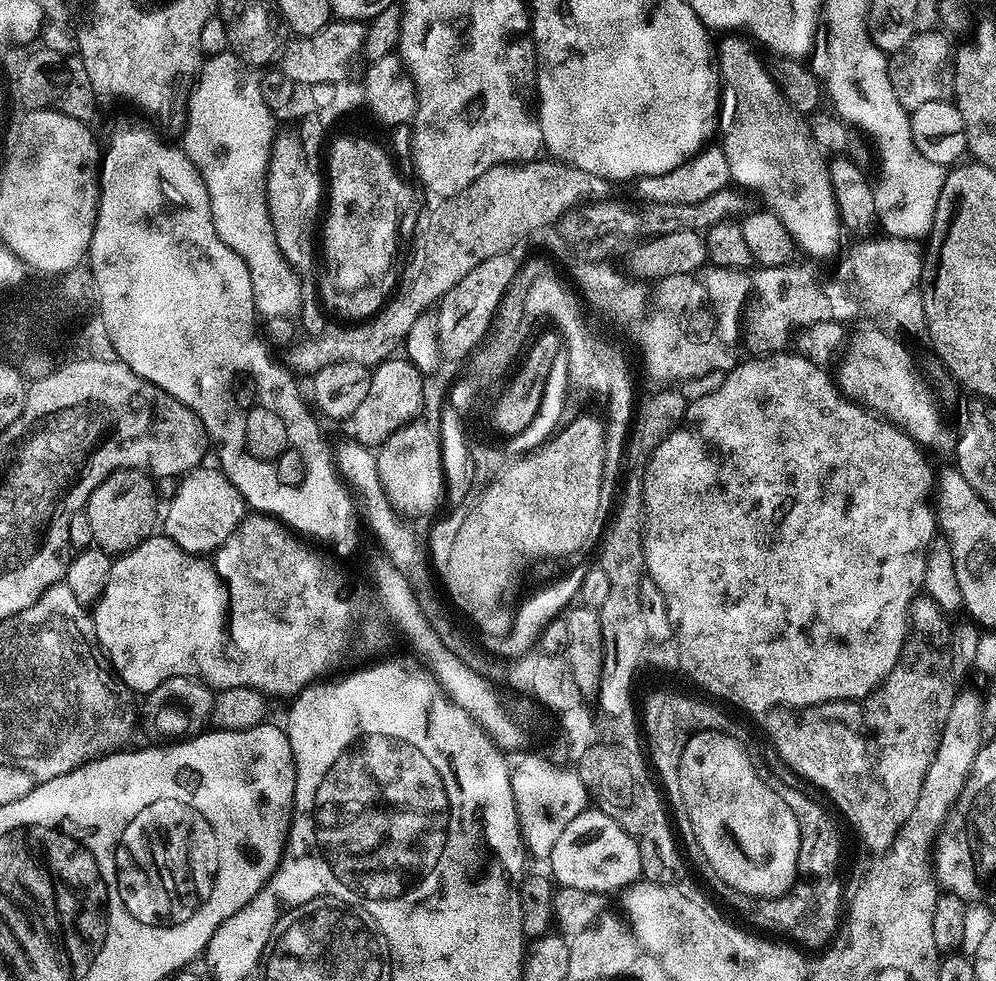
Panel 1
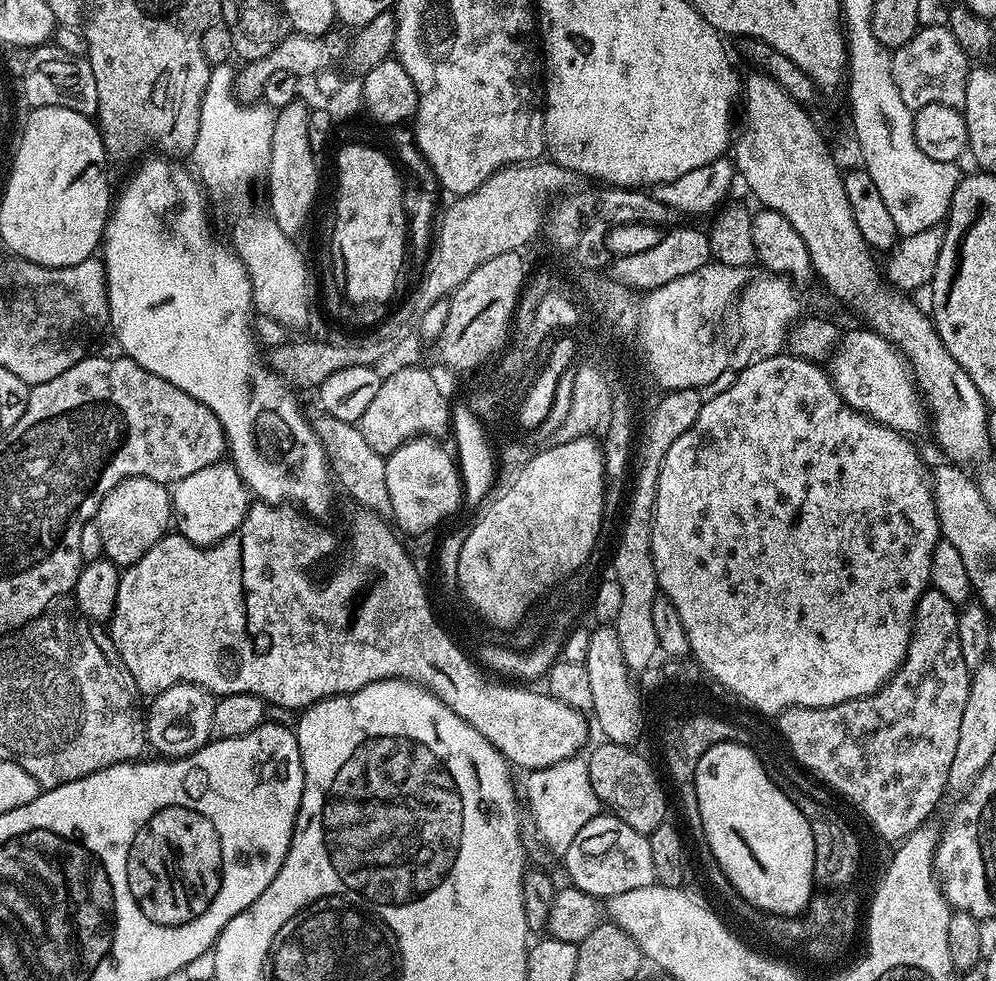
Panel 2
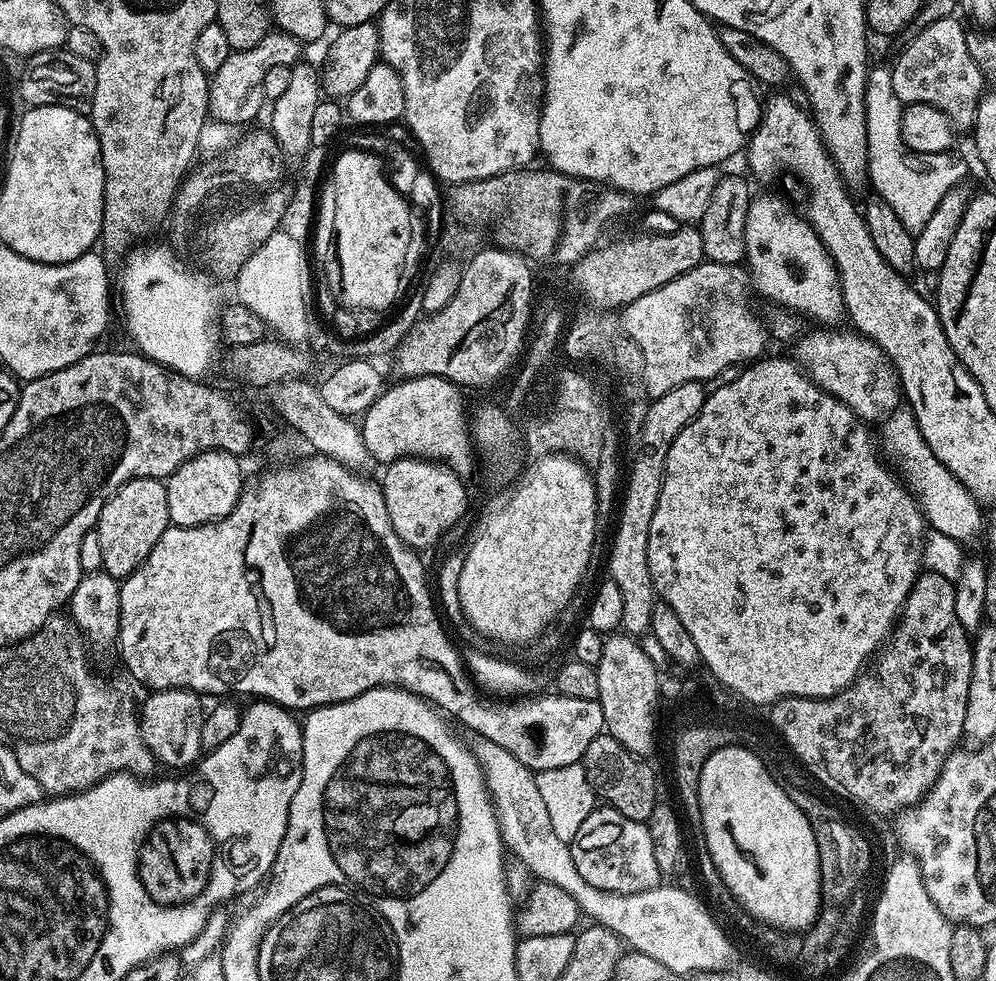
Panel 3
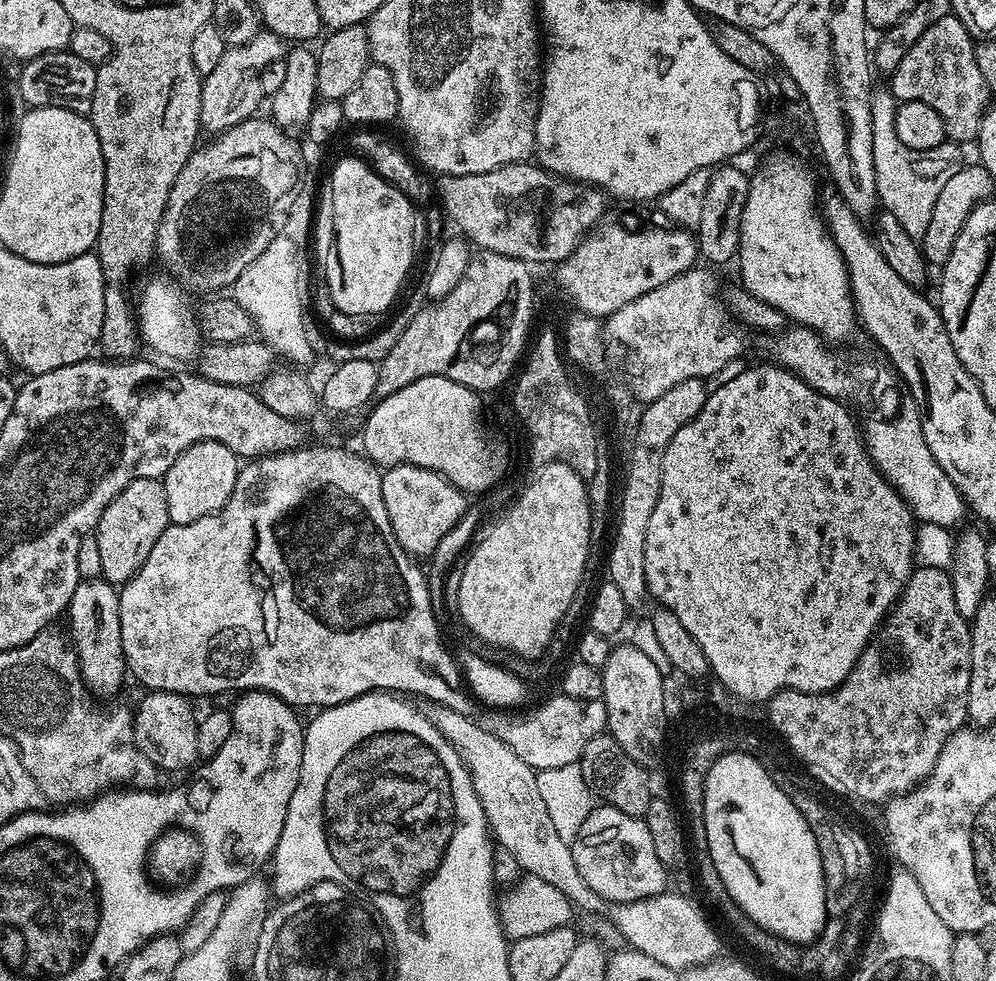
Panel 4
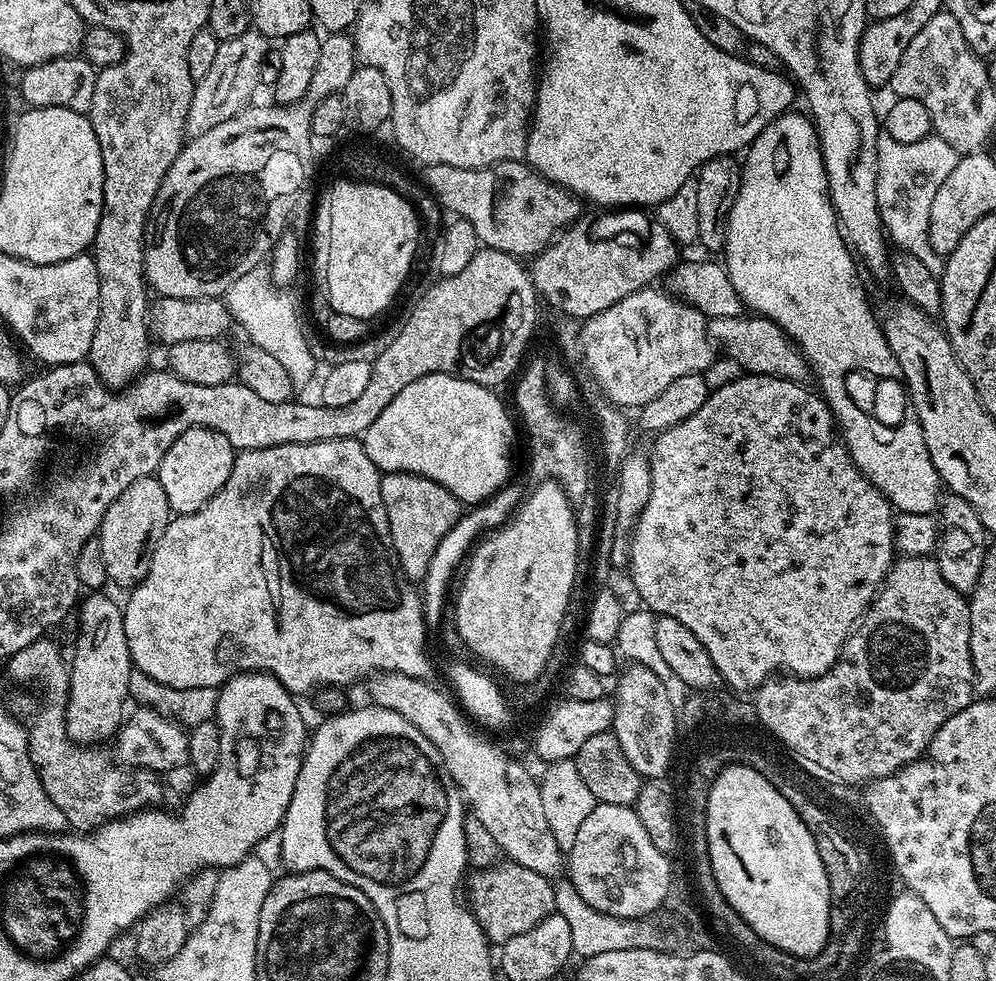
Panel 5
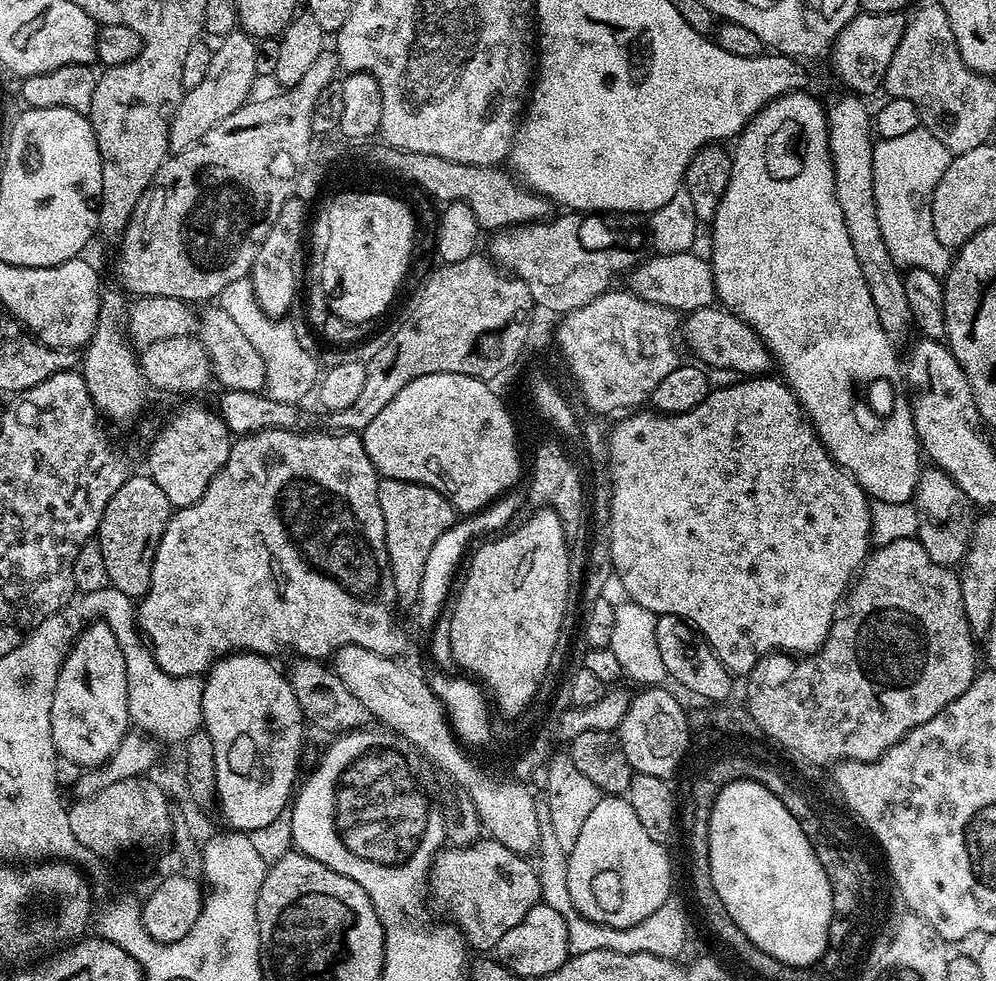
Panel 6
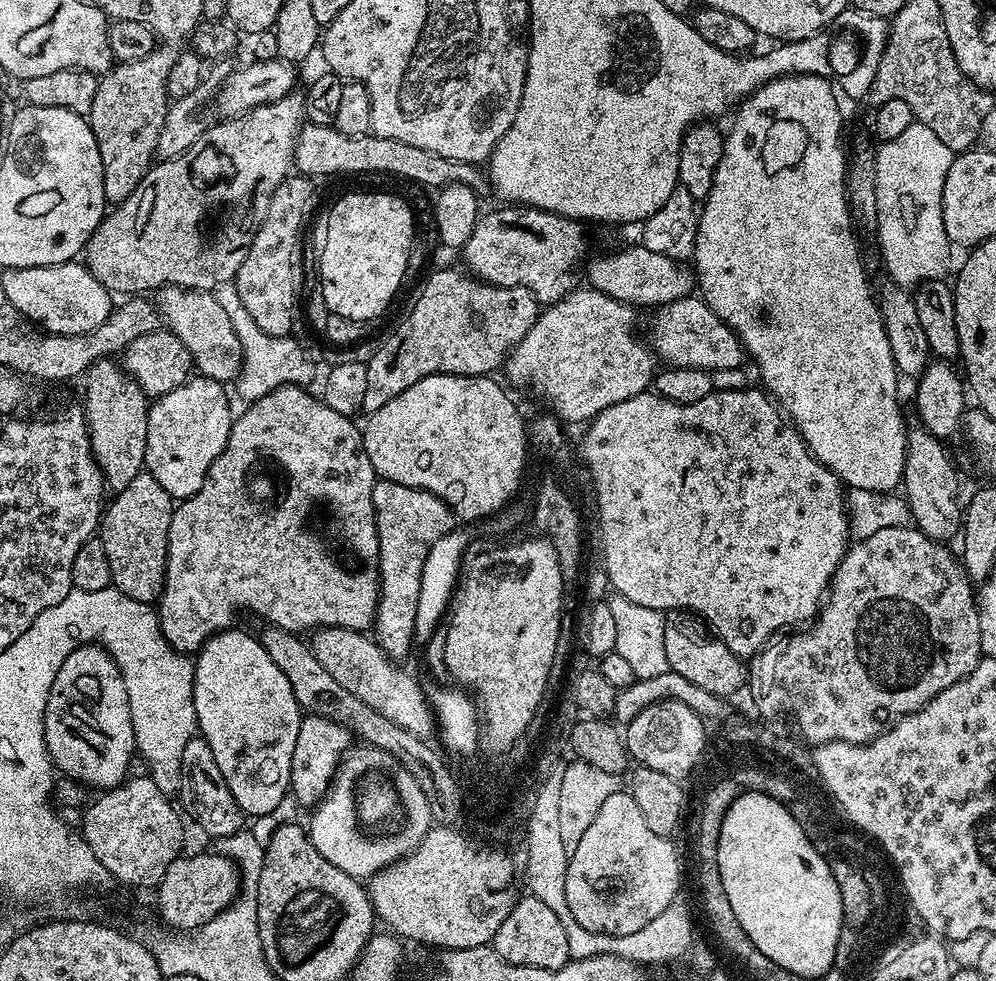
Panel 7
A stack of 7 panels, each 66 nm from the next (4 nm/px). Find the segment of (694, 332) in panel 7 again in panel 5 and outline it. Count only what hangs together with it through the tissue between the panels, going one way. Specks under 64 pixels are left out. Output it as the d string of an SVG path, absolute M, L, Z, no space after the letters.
M743 314L736 317L714 317L707 325L707 330L715 347L723 355L725 352L745 373L754 376L777 376L783 380L797 382L809 379L810 365L799 348L778 325L764 316Z

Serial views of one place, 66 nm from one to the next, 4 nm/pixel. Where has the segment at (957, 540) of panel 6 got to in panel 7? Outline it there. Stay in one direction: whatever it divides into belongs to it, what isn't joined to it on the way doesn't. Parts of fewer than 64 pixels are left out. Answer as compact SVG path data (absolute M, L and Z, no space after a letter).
M909 427L905 433L907 454L902 490L915 527L932 540L948 542L955 533L959 533L964 516L962 502L960 504L958 498L958 476L941 445L943 443L927 428L915 427Z

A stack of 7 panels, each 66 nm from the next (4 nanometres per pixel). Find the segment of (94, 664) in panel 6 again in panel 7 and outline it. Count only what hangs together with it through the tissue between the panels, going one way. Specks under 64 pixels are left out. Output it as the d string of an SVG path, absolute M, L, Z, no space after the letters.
M93 642L90 644L81 644L68 657L66 662L62 662L62 666L58 670L58 674L54 678L54 686L50 686L50 694L46 702L46 710L44 711L44 741L48 747L48 757L51 758L53 765L57 769L64 771L63 775L69 780L77 780L89 789L100 788L96 790L109 790L119 784L124 783L129 775L128 767L132 764L132 756L136 752L136 739L134 738L134 726L132 725L132 715L130 714L130 702L126 694L126 686L122 682L122 674L120 668L114 661L112 655L100 647L99 644Z

